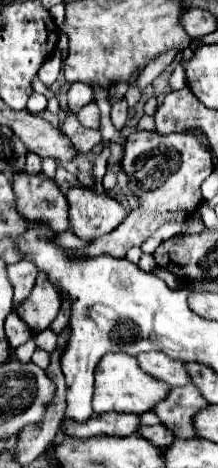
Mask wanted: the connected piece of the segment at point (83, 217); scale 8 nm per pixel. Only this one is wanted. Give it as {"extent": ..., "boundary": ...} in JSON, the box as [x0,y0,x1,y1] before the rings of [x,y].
{"extent":[68,189,128,239],"boundary":[[[70,189],[68,191],[70,203],[70,225],[76,237],[80,239],[94,239],[114,231],[126,217],[128,211],[120,201],[110,197],[96,195],[94,189]]]}

